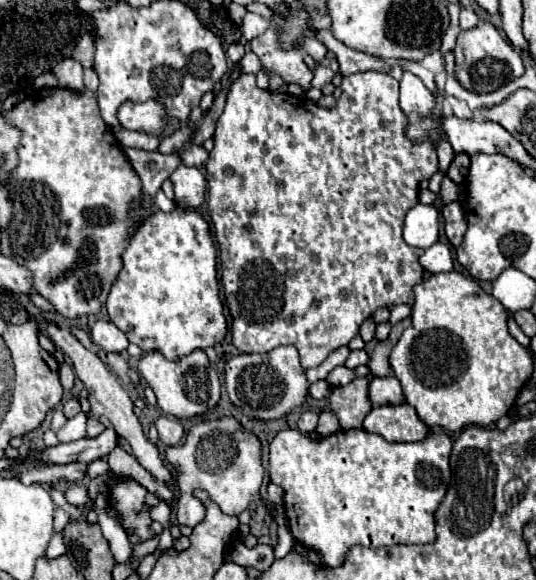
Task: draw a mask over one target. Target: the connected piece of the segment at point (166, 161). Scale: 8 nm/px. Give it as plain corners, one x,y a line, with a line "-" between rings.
125,150
133,170
141,178
141,202
135,204
129,212
129,218
135,228
139,228
153,212
155,212
155,194
161,190
161,184
169,178
169,174
181,166
179,152
161,154
161,152
145,152
145,150

